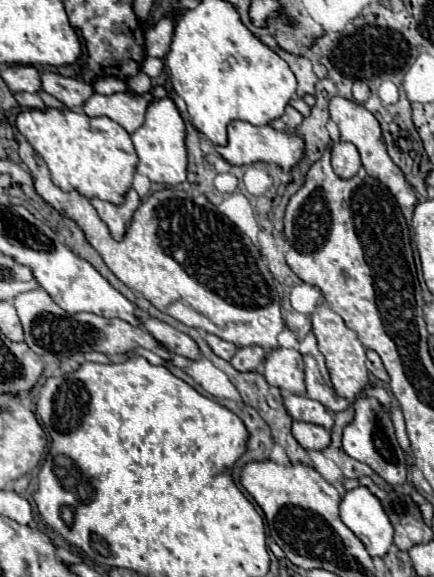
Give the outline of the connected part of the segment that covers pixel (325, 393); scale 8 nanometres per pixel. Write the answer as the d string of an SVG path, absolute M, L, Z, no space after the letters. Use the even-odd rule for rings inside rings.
M309 333L305 339L299 341L299 353L303 355L303 361L305 361L307 397L323 403L333 413L347 409L349 401L341 399L333 391L327 367L325 367L325 357L321 355L321 351L317 347L317 339L313 337L313 333Z

